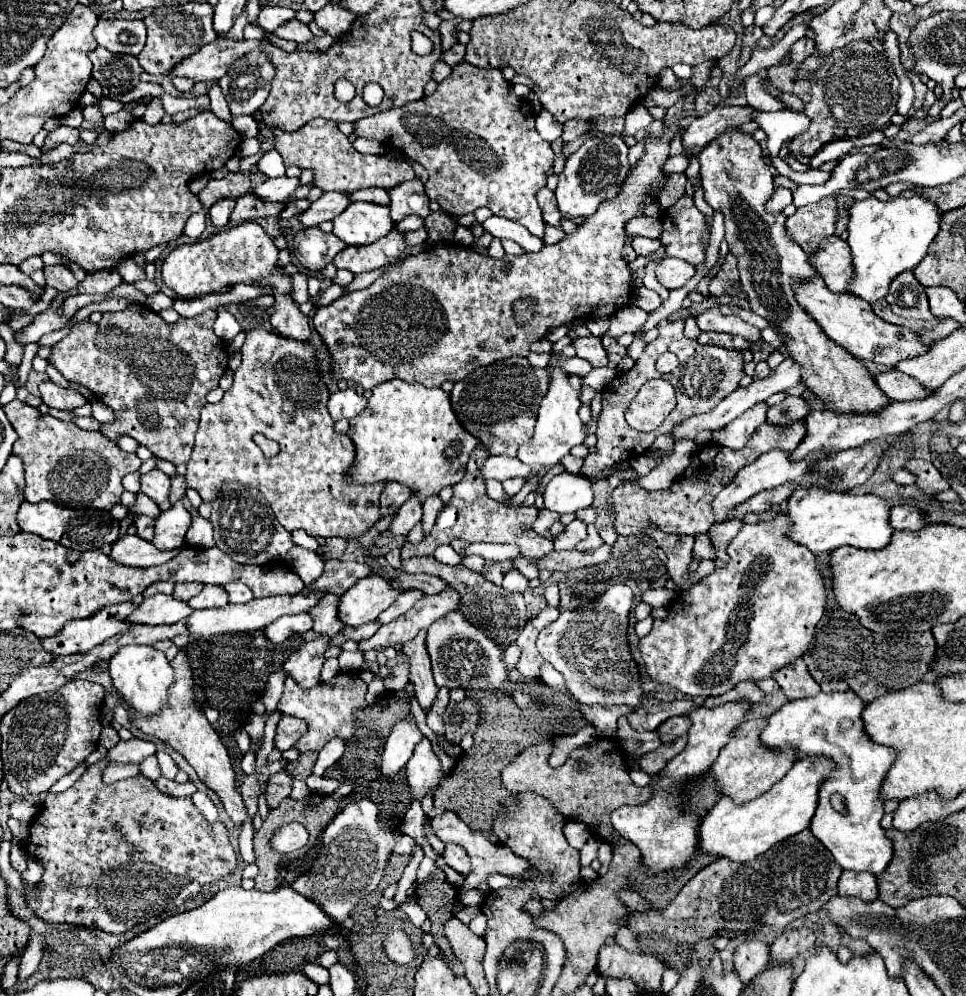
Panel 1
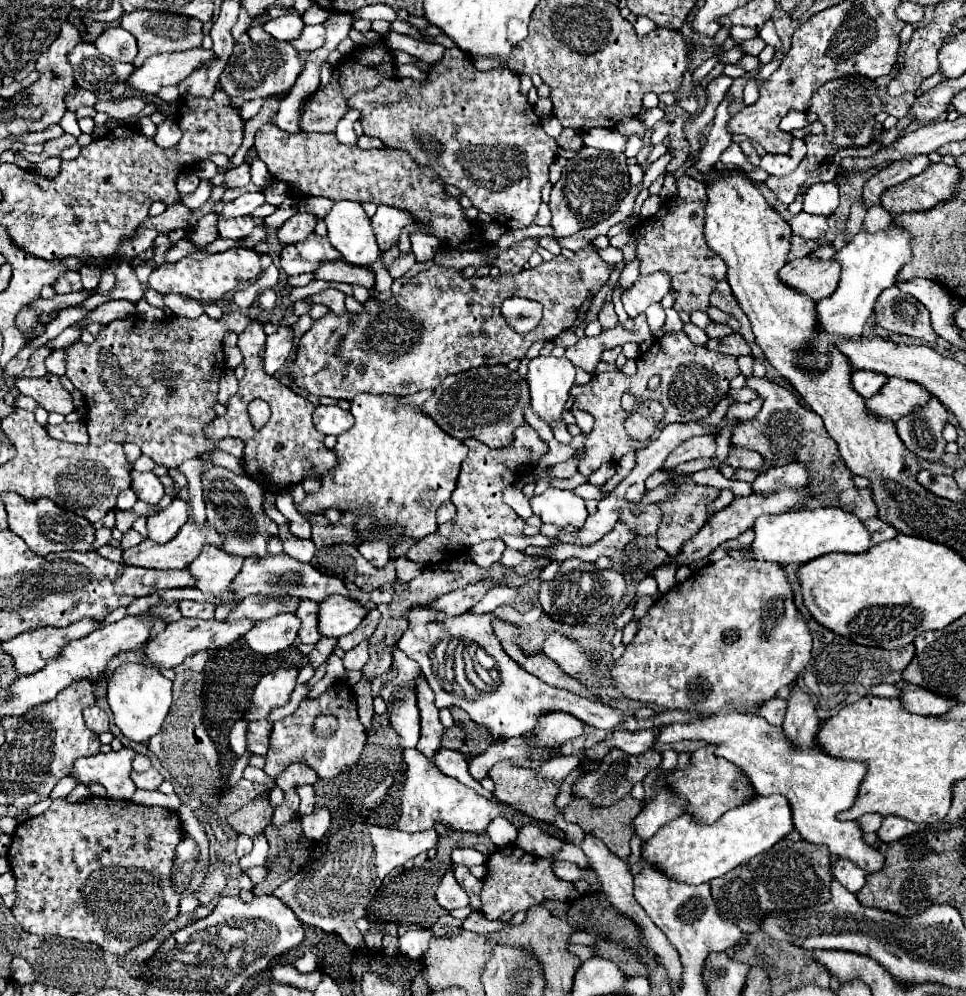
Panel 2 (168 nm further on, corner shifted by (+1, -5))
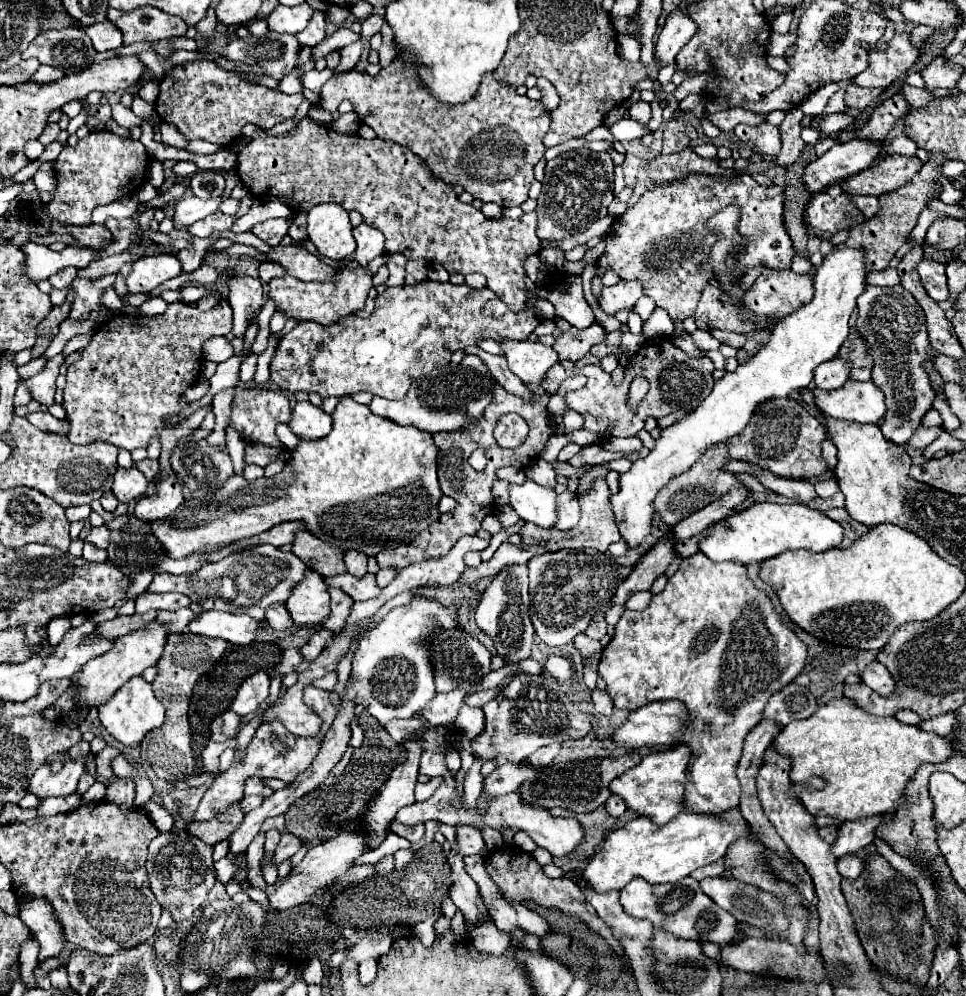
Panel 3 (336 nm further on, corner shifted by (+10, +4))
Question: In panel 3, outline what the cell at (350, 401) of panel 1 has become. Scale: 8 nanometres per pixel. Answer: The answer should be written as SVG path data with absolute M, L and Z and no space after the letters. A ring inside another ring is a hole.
M300 401L300 403L296 403L296 407L292 411L290 429L302 439L310 439L310 441L322 439L332 429L332 415L328 415L320 407L312 405L310 401Z

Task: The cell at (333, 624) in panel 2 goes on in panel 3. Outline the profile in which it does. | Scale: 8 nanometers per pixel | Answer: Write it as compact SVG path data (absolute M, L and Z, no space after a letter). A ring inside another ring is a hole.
M310 571L304 581L294 587L286 601L286 609L290 611L294 623L300 627L322 625L330 615L330 595L322 577Z

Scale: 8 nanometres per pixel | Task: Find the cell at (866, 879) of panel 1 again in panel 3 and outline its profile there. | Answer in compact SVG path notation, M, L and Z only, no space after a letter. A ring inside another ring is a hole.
M874 815L874 817L844 823L838 829L838 837L836 837L834 845L832 845L832 855L836 859L840 859L840 857L844 857L848 853L856 853L856 851L864 849L868 843L874 843L874 839L876 839L874 829L878 827L880 821L882 821L882 815Z

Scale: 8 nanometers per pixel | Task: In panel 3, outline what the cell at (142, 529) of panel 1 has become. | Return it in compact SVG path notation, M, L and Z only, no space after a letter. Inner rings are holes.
M102 525L102 527L92 527L92 531L88 533L86 541L94 543L94 545L100 547L100 549L106 549L106 547L110 545L110 529L104 527L104 525Z

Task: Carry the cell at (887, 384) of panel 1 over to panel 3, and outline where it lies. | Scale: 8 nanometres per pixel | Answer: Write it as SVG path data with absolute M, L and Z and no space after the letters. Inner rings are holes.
M830 359L822 365L818 365L818 369L814 369L814 385L818 389L838 389L844 383L850 381L850 371L852 371L852 363L846 359Z

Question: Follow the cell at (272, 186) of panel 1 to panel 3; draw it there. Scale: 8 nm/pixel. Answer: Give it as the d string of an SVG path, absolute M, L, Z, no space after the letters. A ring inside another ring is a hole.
M218 195L218 197L210 197L210 199L200 199L200 197L182 197L174 209L184 209L184 215L182 213L176 213L174 215L174 225L176 229L186 229L190 227L192 223L196 223L198 219L204 219L206 215L210 213L216 213L220 209L220 205L226 201L224 195Z

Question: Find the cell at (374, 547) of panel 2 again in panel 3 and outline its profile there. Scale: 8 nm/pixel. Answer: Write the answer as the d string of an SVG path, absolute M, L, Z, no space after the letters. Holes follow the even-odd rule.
M350 551L344 555L344 563L346 563L348 573L362 577L362 575L366 575L366 569L368 569L368 555L358 553L358 551Z

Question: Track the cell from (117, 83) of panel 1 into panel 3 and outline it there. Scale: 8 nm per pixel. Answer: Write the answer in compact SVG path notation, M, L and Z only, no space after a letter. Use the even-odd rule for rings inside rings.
M60 29L42 31L30 47L22 53L22 59L36 57L42 65L62 69L64 73L76 73L94 63L98 51L92 49L92 41L84 29Z

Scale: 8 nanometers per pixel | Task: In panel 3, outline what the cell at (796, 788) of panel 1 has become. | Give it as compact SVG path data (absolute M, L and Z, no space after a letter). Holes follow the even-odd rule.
M728 809L720 815L686 811L660 827L648 817L636 817L634 821L606 835L604 847L584 867L582 877L596 891L624 889L632 877L642 877L650 883L676 883L694 869L722 859L730 843L750 833L752 829L738 809Z

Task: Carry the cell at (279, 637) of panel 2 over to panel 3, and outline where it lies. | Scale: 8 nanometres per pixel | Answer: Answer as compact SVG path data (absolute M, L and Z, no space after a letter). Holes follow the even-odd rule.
M204 611L198 619L190 621L190 631L206 637L220 637L234 645L248 645L254 641L256 633L264 621L254 621L254 617L244 613L224 613L224 611Z

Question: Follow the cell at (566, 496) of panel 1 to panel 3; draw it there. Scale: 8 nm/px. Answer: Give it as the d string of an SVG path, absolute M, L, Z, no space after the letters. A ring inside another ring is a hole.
M534 481L510 485L510 505L528 523L552 527L558 521L558 493Z

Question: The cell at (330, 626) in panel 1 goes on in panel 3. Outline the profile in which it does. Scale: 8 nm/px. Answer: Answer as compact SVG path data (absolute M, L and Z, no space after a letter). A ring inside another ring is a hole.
M284 603L270 605L270 609L266 611L266 623L276 631L284 631L284 629L294 627L294 621L290 621L290 613Z

